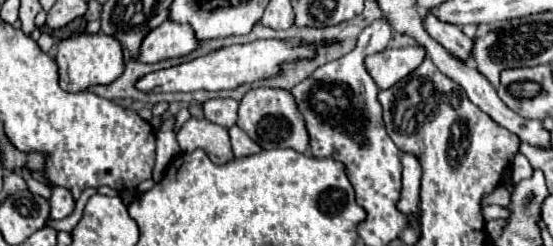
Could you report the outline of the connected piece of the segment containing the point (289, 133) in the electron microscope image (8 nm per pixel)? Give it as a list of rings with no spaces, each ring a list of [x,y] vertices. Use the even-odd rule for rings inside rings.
[[[254,88],[240,100],[238,126],[264,150],[292,148],[296,152],[308,150],[308,132],[304,120],[296,108],[294,96],[288,90],[278,88]]]

